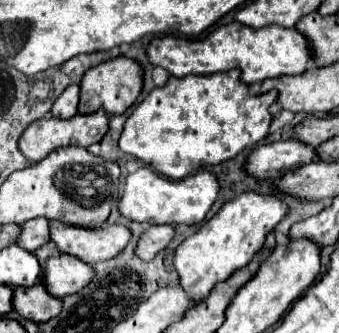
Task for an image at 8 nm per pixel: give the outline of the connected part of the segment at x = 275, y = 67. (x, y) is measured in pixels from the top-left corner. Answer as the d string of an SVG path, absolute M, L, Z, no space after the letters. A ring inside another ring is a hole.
M240 23L220 25L210 31L204 41L202 39L186 39L186 37L154 37L146 47L148 61L156 67L164 67L174 77L186 75L210 75L228 69L240 69L240 81L246 85L264 81L268 77L282 75L300 75L308 67L310 47L306 37L298 33L294 27L284 29L280 25L268 25L262 29L252 29Z

